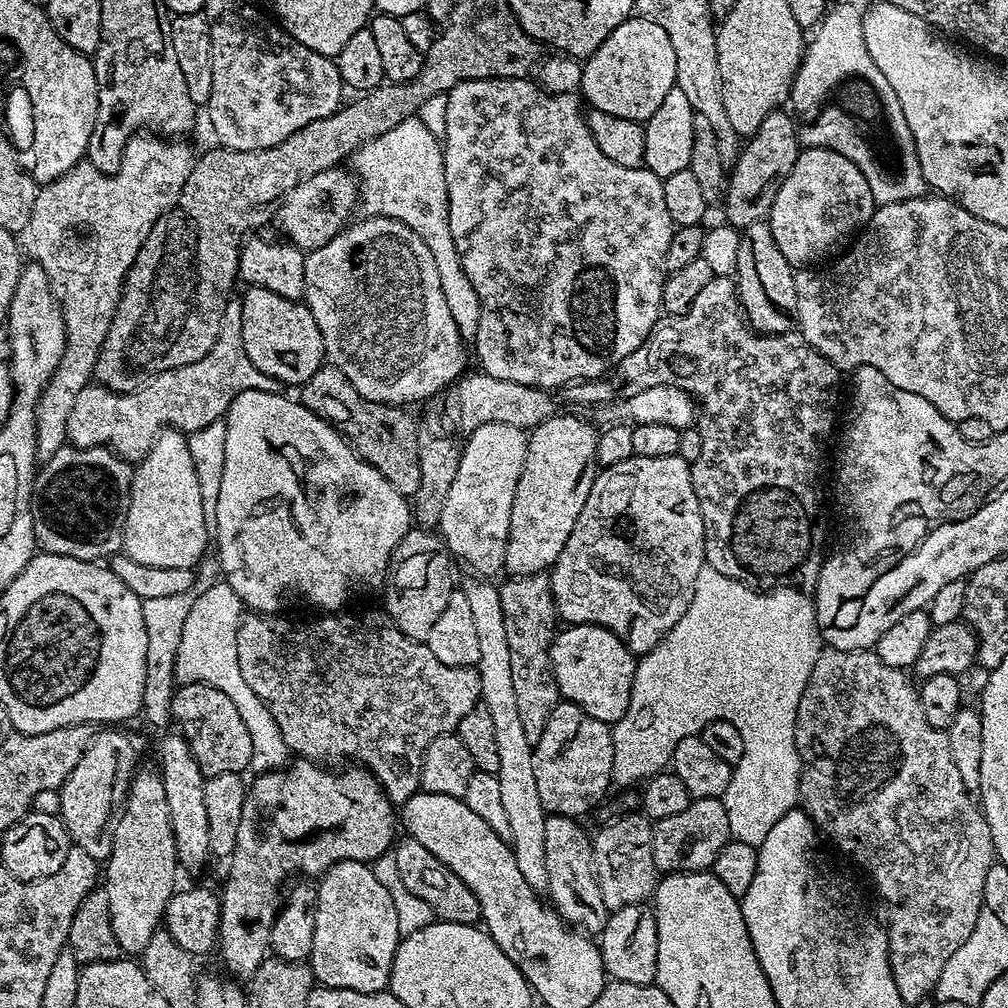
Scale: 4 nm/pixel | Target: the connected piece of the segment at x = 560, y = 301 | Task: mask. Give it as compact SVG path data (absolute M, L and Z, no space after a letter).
M493 78L490 80L464 80L455 84L446 94L444 104L444 132L442 131L442 159L448 191L448 221L454 238L456 253L460 259L474 294L478 294L480 317L478 334L474 341L476 356L480 359L483 375L502 378L545 390L563 389L577 381L599 380L607 372L619 366L628 354L638 350L650 334L651 327L662 315L664 299L664 259L670 246L674 225L666 211L662 198L661 177L650 169L630 169L620 166L602 154L594 140L586 119L586 108L579 91L549 92L539 83L517 78Z

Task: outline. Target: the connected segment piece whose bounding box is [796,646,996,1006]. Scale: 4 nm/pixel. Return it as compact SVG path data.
M825 647L816 656L814 670L810 670L806 690L802 690L802 698L798 702L796 749L800 755L799 807L812 820L821 837L829 836L838 851L852 856L858 867L868 868L869 874L872 875L872 884L884 903L884 916L888 919L886 941L894 986L898 986L898 994L906 1006L919 1006L935 993L938 978L942 978L942 970L946 962L950 962L950 954L954 954L954 950L958 950L958 946L966 942L966 938L970 938L970 930L974 930L974 922L978 922L978 914L984 907L986 870L990 870L994 862L996 847L981 805L974 799L973 793L966 786L962 786L962 778L954 767L954 757L950 755L947 731L930 726L930 722L926 722L917 685L908 681L908 675L905 669L886 666L886 662L877 658L875 651Z

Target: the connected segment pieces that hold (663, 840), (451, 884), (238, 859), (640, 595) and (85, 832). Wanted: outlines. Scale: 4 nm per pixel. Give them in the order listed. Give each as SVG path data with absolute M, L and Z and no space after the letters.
M720 798L692 800L674 818L662 818L652 824L652 853L657 873L707 872L714 858L732 839L730 818L726 818L728 804Z
M411 838L402 840L394 848L398 862L398 878L402 878L402 886L406 886L406 890L410 890L414 898L422 898L422 902L429 904L441 921L449 924L475 925L481 919L480 907L478 898L472 889L466 886L466 882L462 882L458 874L454 874L442 861L434 858L434 854L426 850L426 846L417 844Z
M300 758L295 762L297 764L281 780L272 772L264 772L253 784L251 781L251 806L245 807L244 820L238 826L238 842L230 857L232 865L228 868L228 885L222 891L216 948L220 950L221 958L233 973L230 974L244 980L251 979L261 962L267 959L271 947L270 934L282 904L280 887L287 882L291 872L304 871L308 876L320 878L328 869L335 864L341 864L343 860L356 860L359 864L375 862L381 856L389 855L397 839L397 809L375 776L360 766L356 766L353 772L348 772L345 776L331 776L319 768L319 763L307 758Z
M633 454L617 465L599 469L586 506L582 506L562 554L550 569L556 615L568 626L597 624L610 630L629 652L642 657L654 650L667 632L678 626L682 614L690 610L694 586L705 562L704 519L694 494L689 461L679 454L666 458Z
M120 730L101 731L104 733L101 736L99 733L93 739L82 754L78 766L74 766L74 770L58 790L58 815L64 822L69 841L98 862L107 861L108 855L112 852L112 838L106 833L113 823L118 806L125 803L130 791L130 781L134 776L132 770L136 766L136 748L132 745L131 738L116 731Z

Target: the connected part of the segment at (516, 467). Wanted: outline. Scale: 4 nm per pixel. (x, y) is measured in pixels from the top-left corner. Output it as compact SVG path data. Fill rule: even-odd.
M483 424L470 434L468 445L463 445L460 453L458 474L454 474L454 486L446 497L446 507L438 525L444 531L444 540L449 553L461 556L470 567L484 578L492 578L496 571L504 568L506 542L510 534L510 510L514 506L514 490L518 478L524 472L524 459L528 449L528 436L525 429L505 424Z

